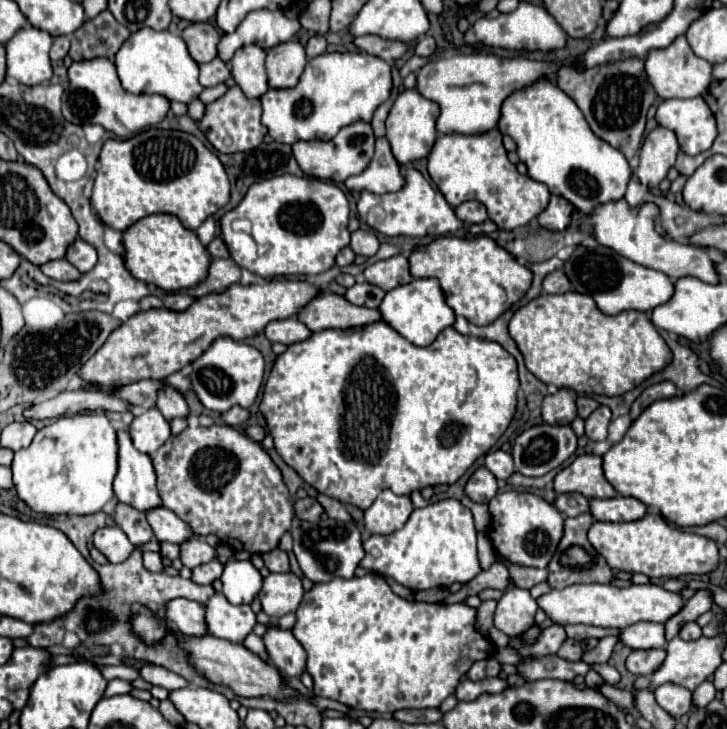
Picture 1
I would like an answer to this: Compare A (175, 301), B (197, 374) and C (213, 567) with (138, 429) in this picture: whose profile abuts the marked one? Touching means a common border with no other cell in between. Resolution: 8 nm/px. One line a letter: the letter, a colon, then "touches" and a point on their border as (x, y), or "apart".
A: apart
B: apart
C: apart

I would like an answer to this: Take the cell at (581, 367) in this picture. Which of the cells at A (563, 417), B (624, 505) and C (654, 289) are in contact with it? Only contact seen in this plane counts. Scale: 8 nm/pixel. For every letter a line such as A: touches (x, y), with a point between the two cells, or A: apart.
A: touches (565, 388)
B: apart
C: touches (603, 312)

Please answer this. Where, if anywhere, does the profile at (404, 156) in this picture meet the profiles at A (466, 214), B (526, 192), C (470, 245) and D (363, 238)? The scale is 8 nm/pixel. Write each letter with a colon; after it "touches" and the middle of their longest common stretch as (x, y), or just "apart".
A: apart
B: touches (432, 146)
C: apart
D: apart

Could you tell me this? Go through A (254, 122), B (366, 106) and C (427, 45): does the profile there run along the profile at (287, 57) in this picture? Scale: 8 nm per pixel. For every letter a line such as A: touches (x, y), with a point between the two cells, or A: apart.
A: apart
B: touches (296, 82)
C: apart

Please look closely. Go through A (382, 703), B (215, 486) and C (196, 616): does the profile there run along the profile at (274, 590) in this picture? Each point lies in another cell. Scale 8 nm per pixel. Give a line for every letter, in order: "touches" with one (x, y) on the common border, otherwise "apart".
A: touches (300, 602)
B: apart
C: apart

